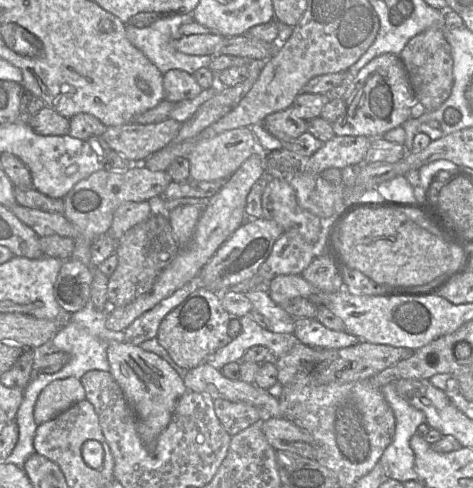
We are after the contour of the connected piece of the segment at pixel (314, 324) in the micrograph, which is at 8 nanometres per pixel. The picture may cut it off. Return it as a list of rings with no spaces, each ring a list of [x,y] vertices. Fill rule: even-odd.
[[[297,318],[293,334],[304,345],[313,348],[339,349],[355,345],[359,339],[346,331],[334,331],[317,319]]]

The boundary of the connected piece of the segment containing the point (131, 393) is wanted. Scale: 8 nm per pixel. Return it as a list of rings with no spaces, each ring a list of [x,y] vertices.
[[[110,341],[106,352],[109,372],[136,415],[139,438],[148,451],[153,451],[156,448],[157,438],[171,420],[178,399],[187,391],[183,379],[166,361],[139,346],[127,342]]]

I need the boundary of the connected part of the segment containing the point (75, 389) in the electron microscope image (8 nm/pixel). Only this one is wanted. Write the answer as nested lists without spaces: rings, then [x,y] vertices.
[[[69,377],[49,383],[39,394],[34,406],[34,420],[43,424],[85,399],[78,378]]]

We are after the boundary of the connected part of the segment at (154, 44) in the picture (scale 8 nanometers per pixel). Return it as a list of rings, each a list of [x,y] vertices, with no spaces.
[[[181,14],[160,18],[142,28],[126,25],[125,31],[128,40],[141,50],[162,74],[172,69],[193,74],[198,69],[207,67],[213,56],[188,55],[172,46],[172,37],[178,28],[193,21],[191,14]]]

